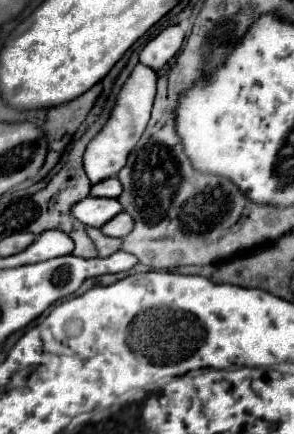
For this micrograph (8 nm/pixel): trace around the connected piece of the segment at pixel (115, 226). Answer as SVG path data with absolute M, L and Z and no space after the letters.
M121 212L121 214L115 216L115 220L107 222L107 226L103 226L101 232L103 234L109 234L109 232L131 232L133 226L135 226L133 218L127 212Z

